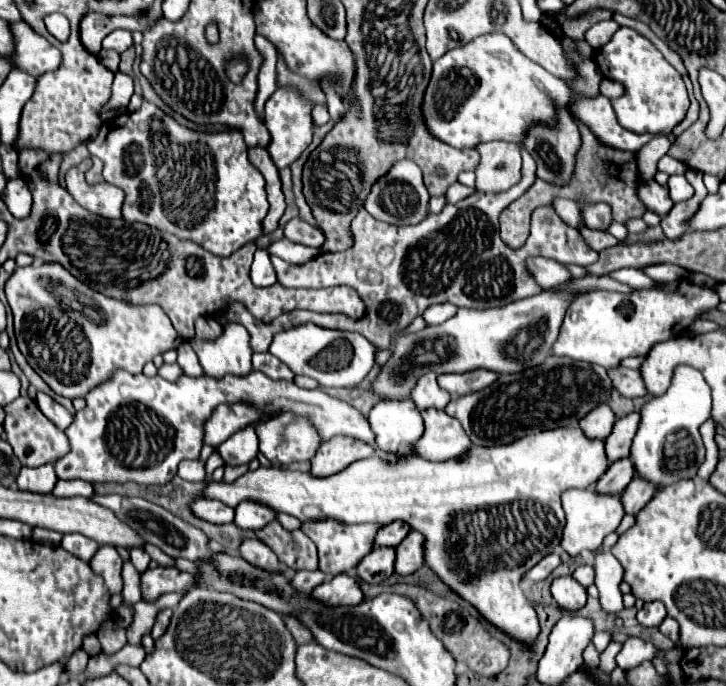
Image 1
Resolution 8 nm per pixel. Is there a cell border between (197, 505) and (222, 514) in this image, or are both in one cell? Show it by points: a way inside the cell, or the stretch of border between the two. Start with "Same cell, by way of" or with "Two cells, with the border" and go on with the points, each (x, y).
Same cell, by way of (213, 516)

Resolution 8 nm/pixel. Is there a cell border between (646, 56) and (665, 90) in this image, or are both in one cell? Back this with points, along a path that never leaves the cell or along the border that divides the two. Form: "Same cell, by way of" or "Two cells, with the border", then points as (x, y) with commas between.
Same cell, by way of (651, 75)

